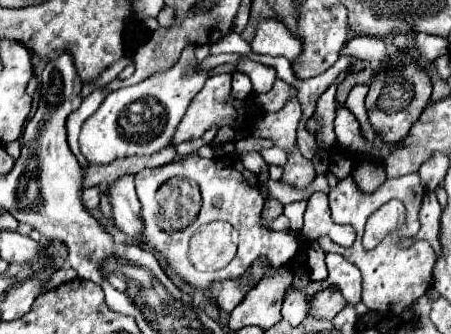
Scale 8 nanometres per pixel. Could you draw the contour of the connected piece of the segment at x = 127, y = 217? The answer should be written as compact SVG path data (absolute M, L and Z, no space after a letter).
M123 176L121 180L113 182L105 190L111 198L113 206L113 220L119 230L123 230L127 236L141 242L143 236L143 218L141 218L141 204L135 194L133 176Z

